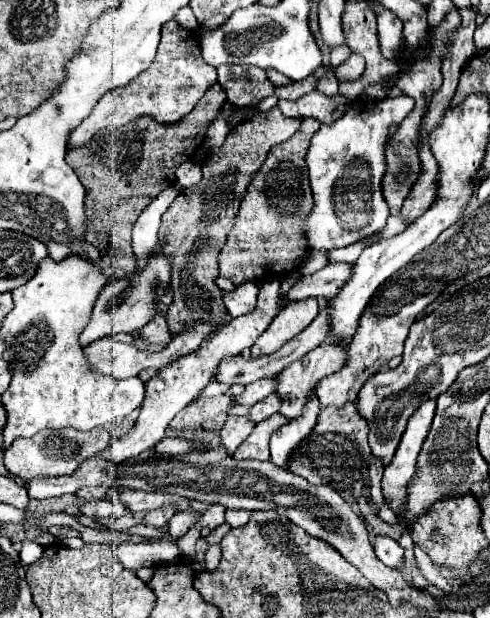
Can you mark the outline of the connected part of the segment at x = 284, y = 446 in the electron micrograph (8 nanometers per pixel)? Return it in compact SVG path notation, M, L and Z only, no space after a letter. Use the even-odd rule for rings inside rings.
M310 392L310 400L304 406L302 414L298 418L292 418L288 424L284 424L282 428L278 428L272 436L270 436L270 456L272 462L278 466L286 466L290 452L294 450L294 444L300 444L302 438L306 438L318 418L320 412L320 404L316 398L316 392Z

